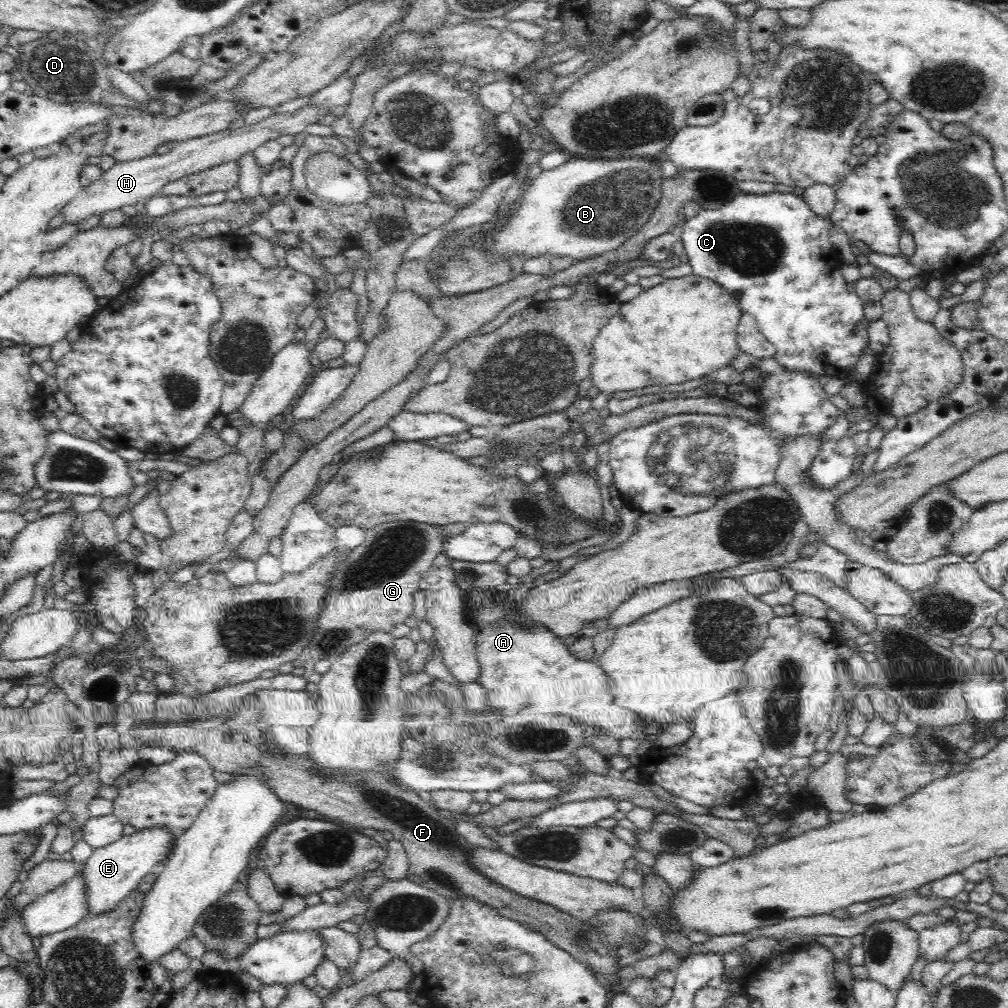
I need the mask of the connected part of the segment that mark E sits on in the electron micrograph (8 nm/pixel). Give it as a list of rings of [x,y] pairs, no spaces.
[[[152,826],[152,828],[136,830],[131,835],[124,835],[120,840],[104,845],[104,848],[97,848],[81,865],[85,888],[87,888],[89,914],[102,914],[112,910],[128,896],[129,892],[136,890],[144,876],[162,866],[172,852],[175,840],[169,828]]]

